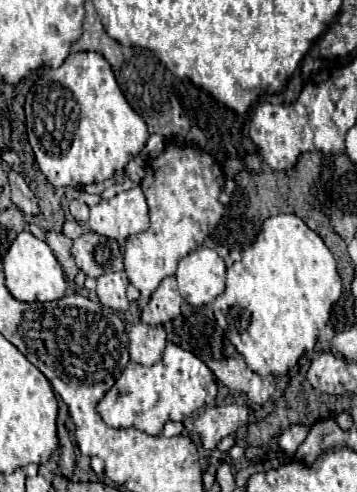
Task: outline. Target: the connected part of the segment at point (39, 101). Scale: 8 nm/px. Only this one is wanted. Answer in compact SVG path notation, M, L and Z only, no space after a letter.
M98 52L70 54L56 70L46 70L26 96L28 142L42 174L54 188L108 180L140 154L148 140L146 122L130 108L110 64Z

